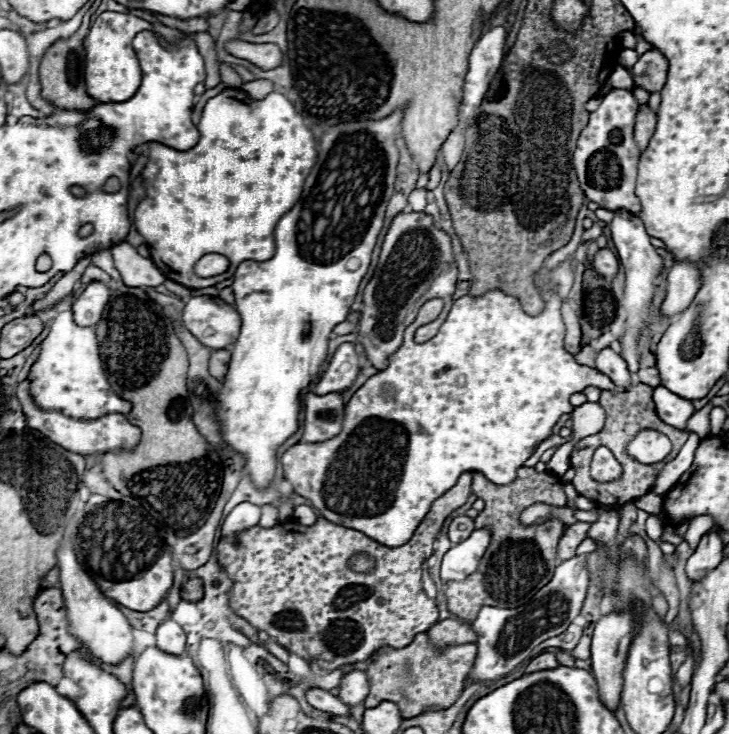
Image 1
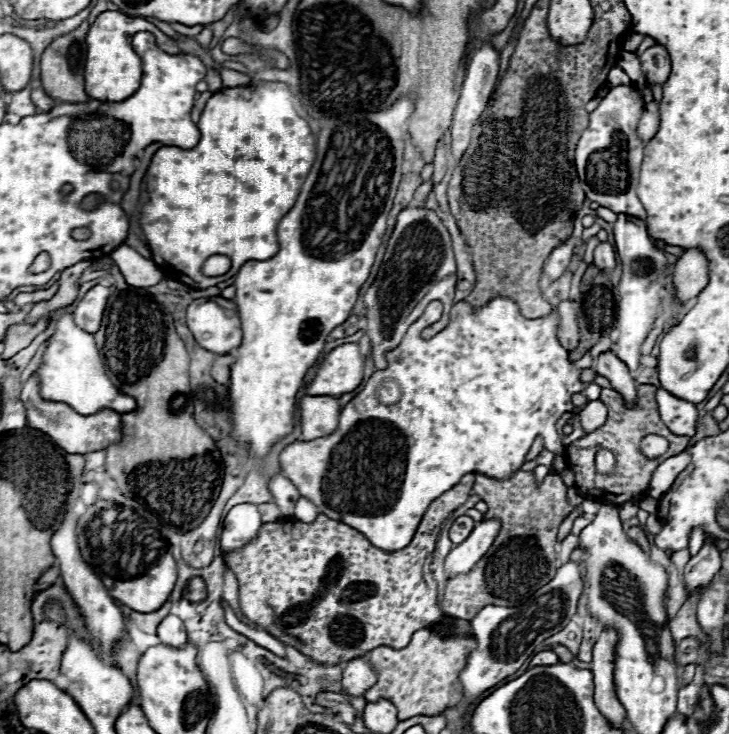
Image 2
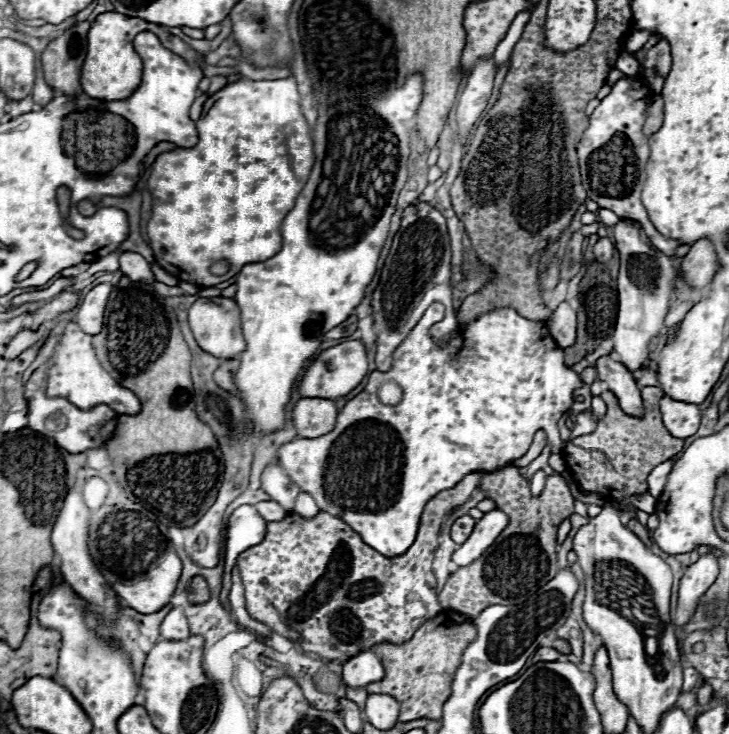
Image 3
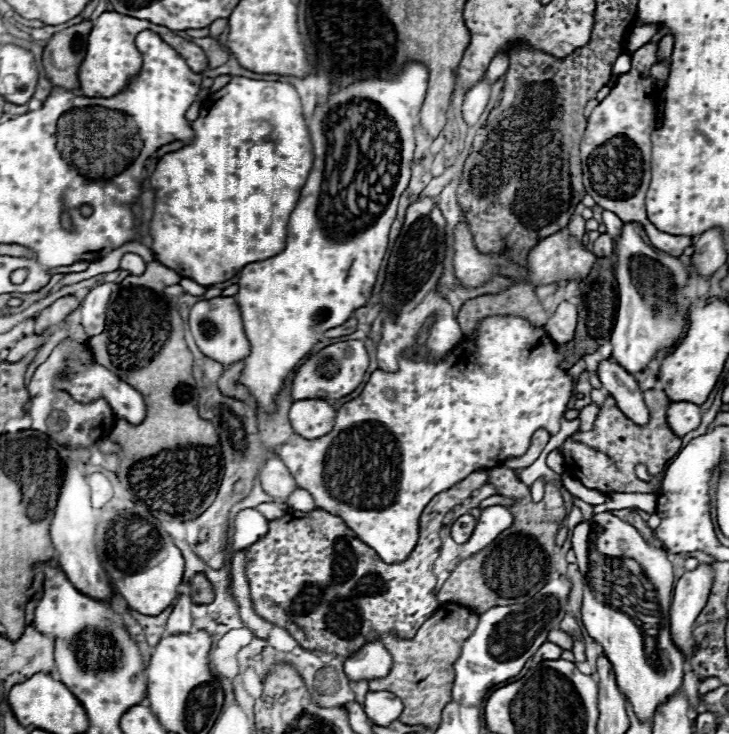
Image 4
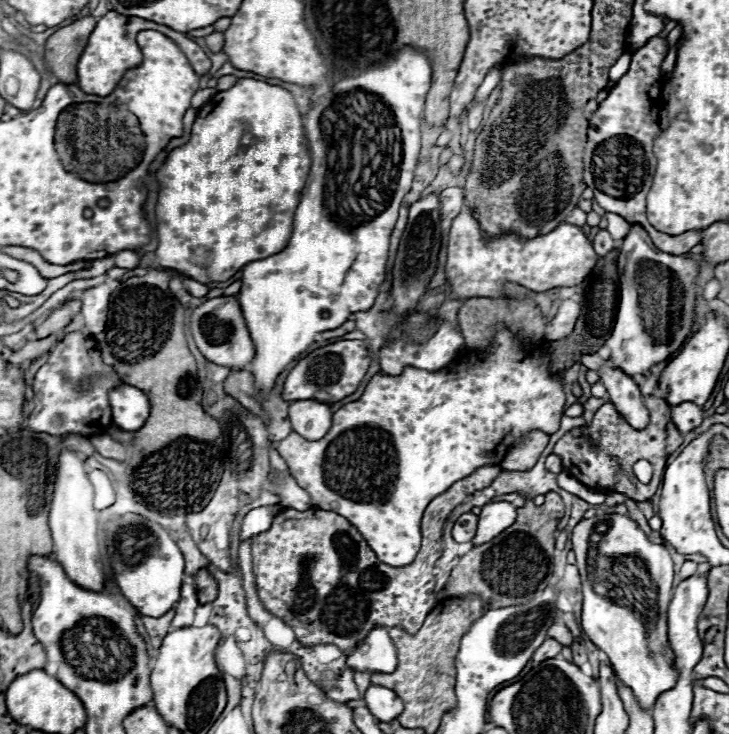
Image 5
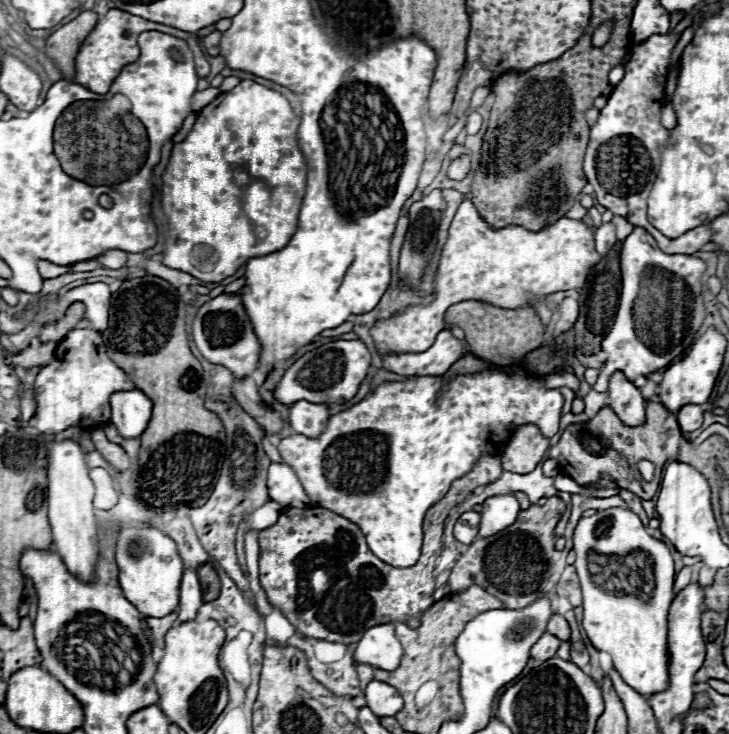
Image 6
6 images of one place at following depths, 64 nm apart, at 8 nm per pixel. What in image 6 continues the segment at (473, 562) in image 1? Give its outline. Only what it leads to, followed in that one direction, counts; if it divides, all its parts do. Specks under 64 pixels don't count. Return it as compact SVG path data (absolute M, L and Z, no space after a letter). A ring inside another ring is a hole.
M502 494L502 496L492 496L488 498L482 510L482 522L480 522L480 532L478 538L484 536L494 536L496 532L512 526L516 522L516 516L520 512L518 500L510 494Z

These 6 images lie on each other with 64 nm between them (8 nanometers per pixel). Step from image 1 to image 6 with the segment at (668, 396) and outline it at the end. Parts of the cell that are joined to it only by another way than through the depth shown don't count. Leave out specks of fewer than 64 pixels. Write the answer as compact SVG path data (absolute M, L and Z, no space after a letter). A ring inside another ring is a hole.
M686 404L686 406L682 406L676 412L676 420L678 420L682 432L692 432L692 430L700 428L702 426L702 414L704 414L704 410L698 404Z

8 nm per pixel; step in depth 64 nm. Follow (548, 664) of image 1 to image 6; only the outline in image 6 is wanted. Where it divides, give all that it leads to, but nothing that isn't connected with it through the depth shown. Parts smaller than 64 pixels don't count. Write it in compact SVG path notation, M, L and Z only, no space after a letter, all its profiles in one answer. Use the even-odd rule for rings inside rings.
M544 634L544 636L536 642L536 646L532 648L532 658L544 662L544 660L548 660L548 658L552 658L552 656L556 654L556 650L560 648L560 644L562 644L562 642L560 642L556 636Z

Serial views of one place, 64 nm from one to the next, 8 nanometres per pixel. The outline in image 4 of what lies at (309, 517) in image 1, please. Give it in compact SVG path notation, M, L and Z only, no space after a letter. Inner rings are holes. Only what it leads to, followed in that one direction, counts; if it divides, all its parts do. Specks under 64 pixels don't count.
M296 488L296 490L290 494L290 498L286 500L286 504L288 504L292 510L296 510L296 512L314 512L314 510L316 510L316 504L314 504L312 496L310 496L306 490L302 490L302 488Z

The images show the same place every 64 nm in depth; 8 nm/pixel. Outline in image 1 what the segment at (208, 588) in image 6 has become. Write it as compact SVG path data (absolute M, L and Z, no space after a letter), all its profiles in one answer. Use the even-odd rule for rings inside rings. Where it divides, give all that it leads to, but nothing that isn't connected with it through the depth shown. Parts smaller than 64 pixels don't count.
M190 578L182 584L182 598L184 600L200 600L204 596L204 586L200 578Z

